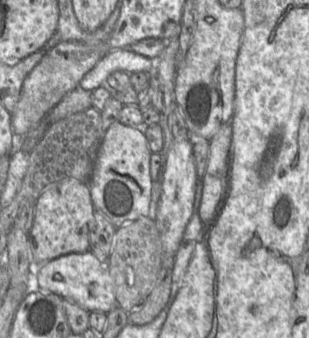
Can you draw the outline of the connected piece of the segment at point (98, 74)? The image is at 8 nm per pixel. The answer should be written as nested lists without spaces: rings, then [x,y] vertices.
[[[129,48],[112,50],[84,75],[78,87],[92,91],[100,87],[105,79],[115,71],[126,73],[149,72],[156,60],[146,58]]]

